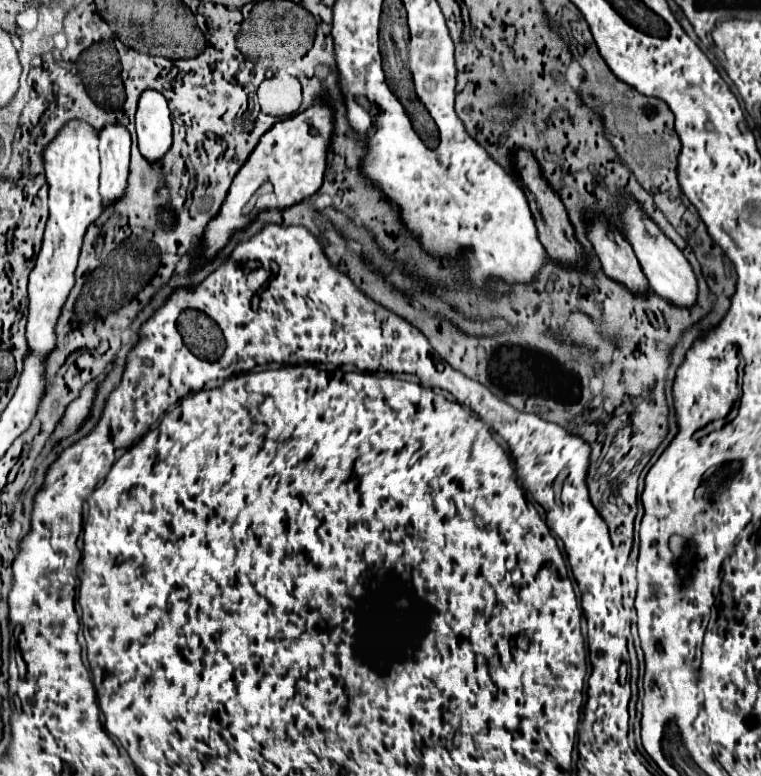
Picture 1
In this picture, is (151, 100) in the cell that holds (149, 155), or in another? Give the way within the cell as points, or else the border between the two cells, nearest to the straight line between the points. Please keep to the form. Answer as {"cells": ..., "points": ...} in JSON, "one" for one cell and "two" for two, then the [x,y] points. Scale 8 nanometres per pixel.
{"cells":"one","points":[[155,128]]}

